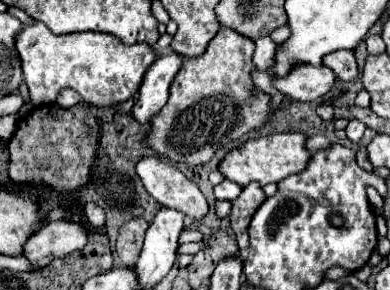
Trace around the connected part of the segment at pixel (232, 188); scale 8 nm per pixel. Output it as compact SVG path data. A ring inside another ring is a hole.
M222 180L218 186L214 186L214 196L216 200L234 200L242 188L230 180Z

